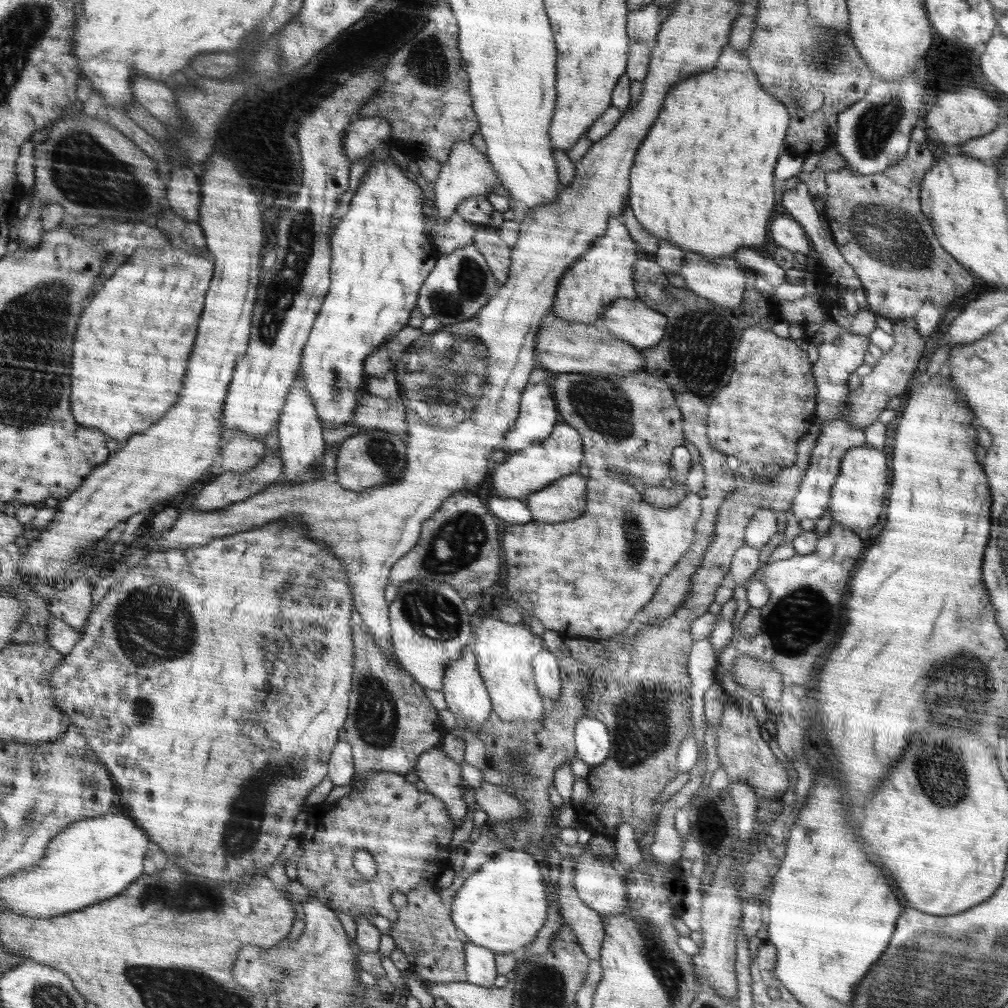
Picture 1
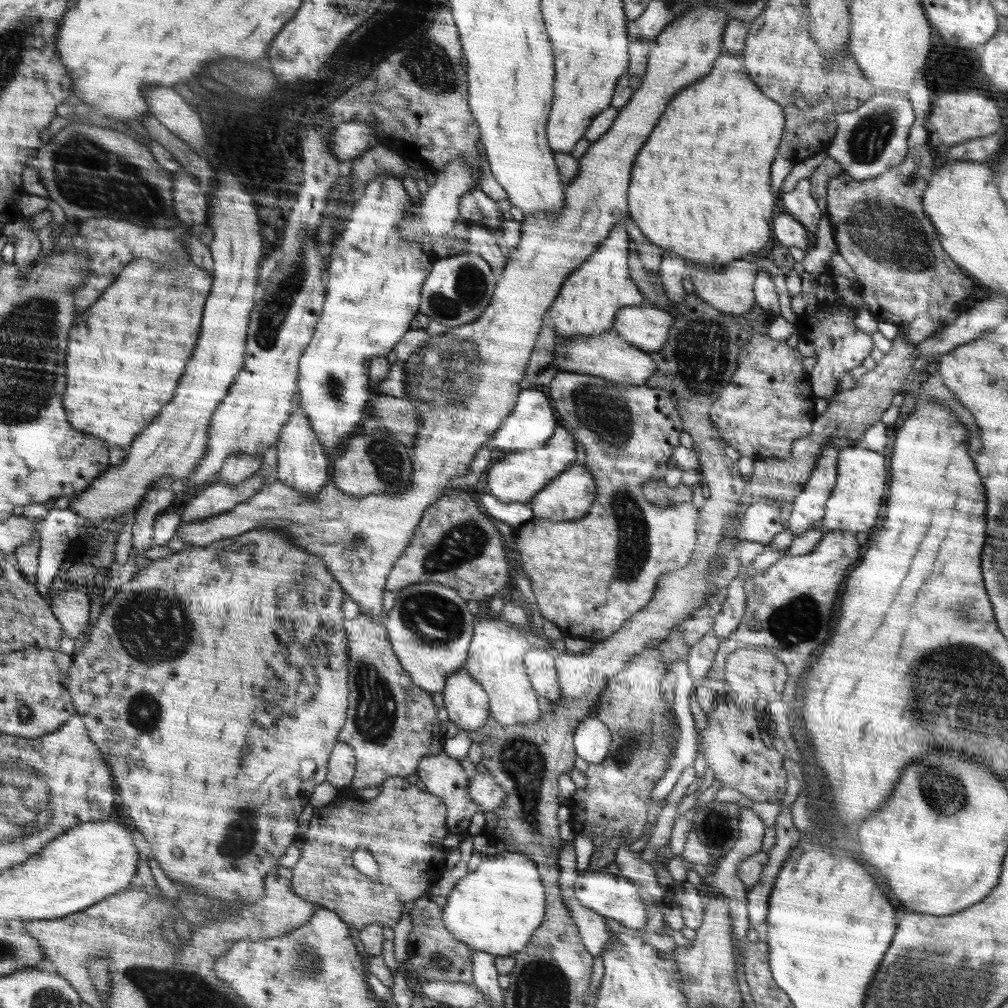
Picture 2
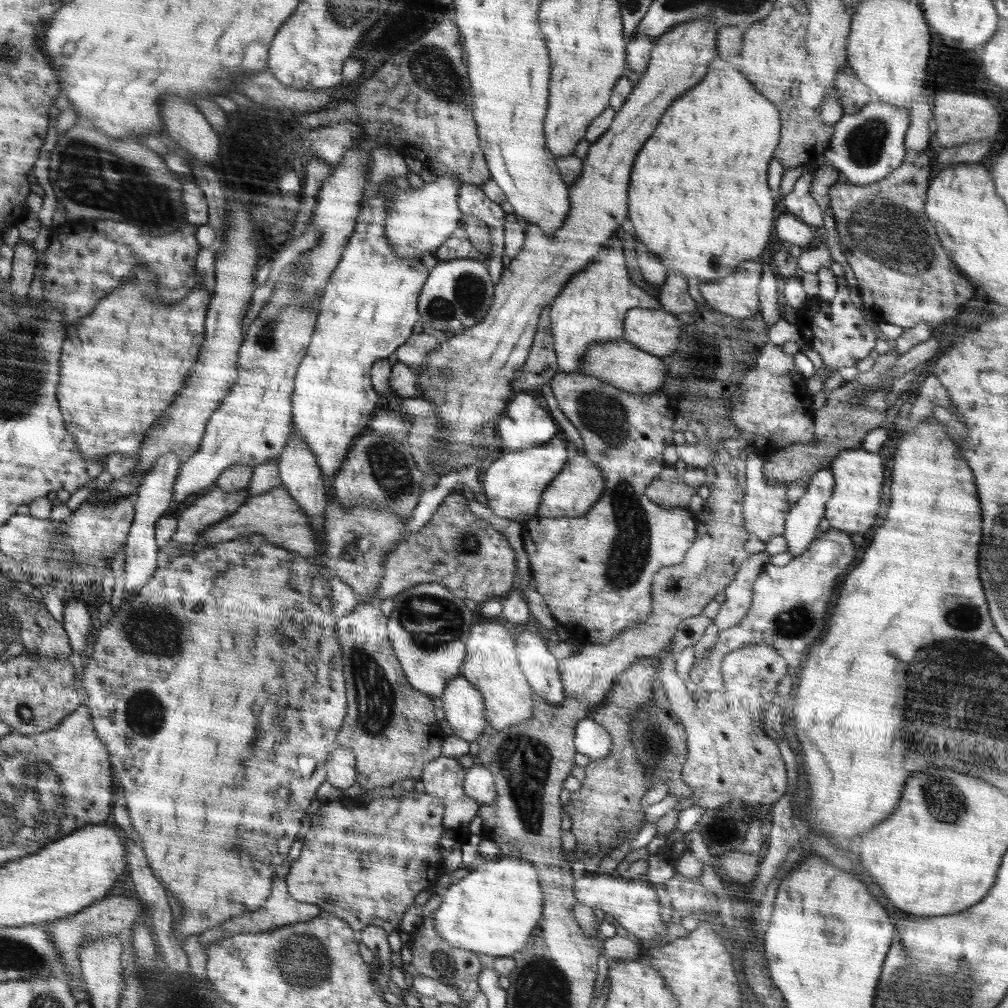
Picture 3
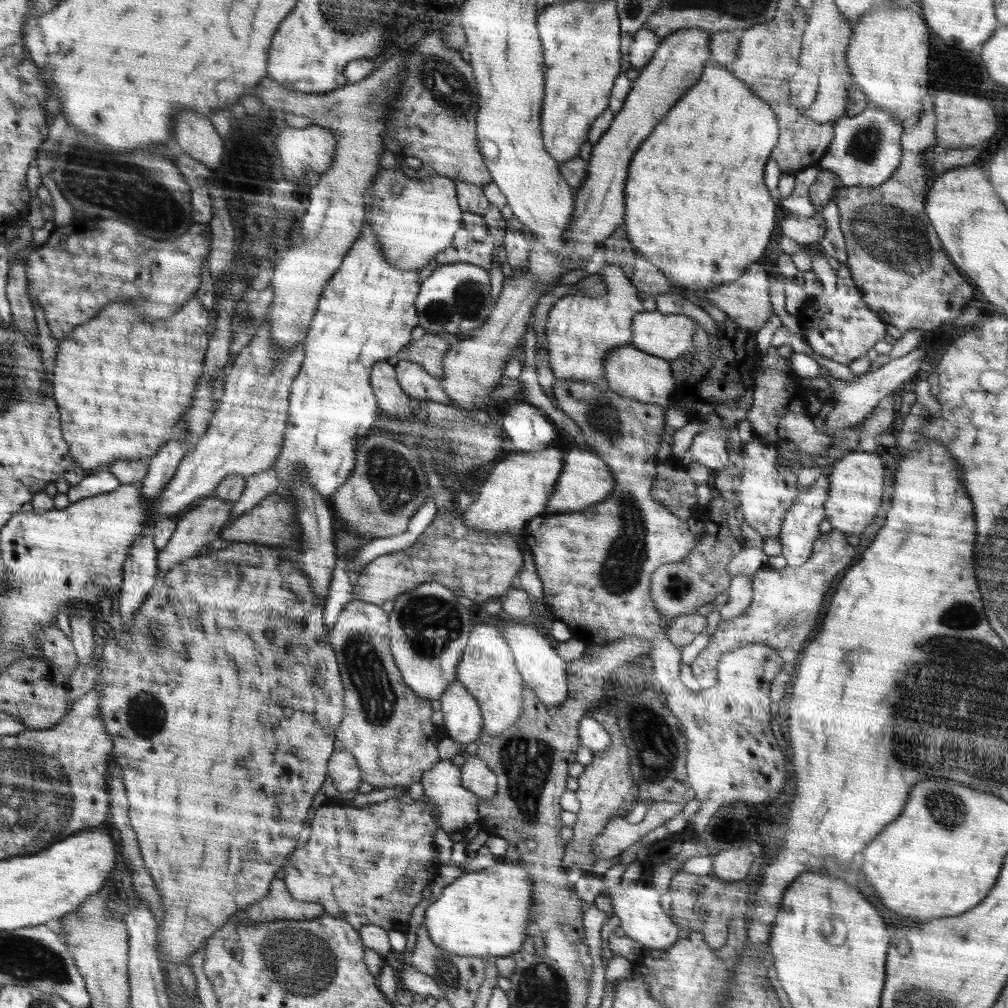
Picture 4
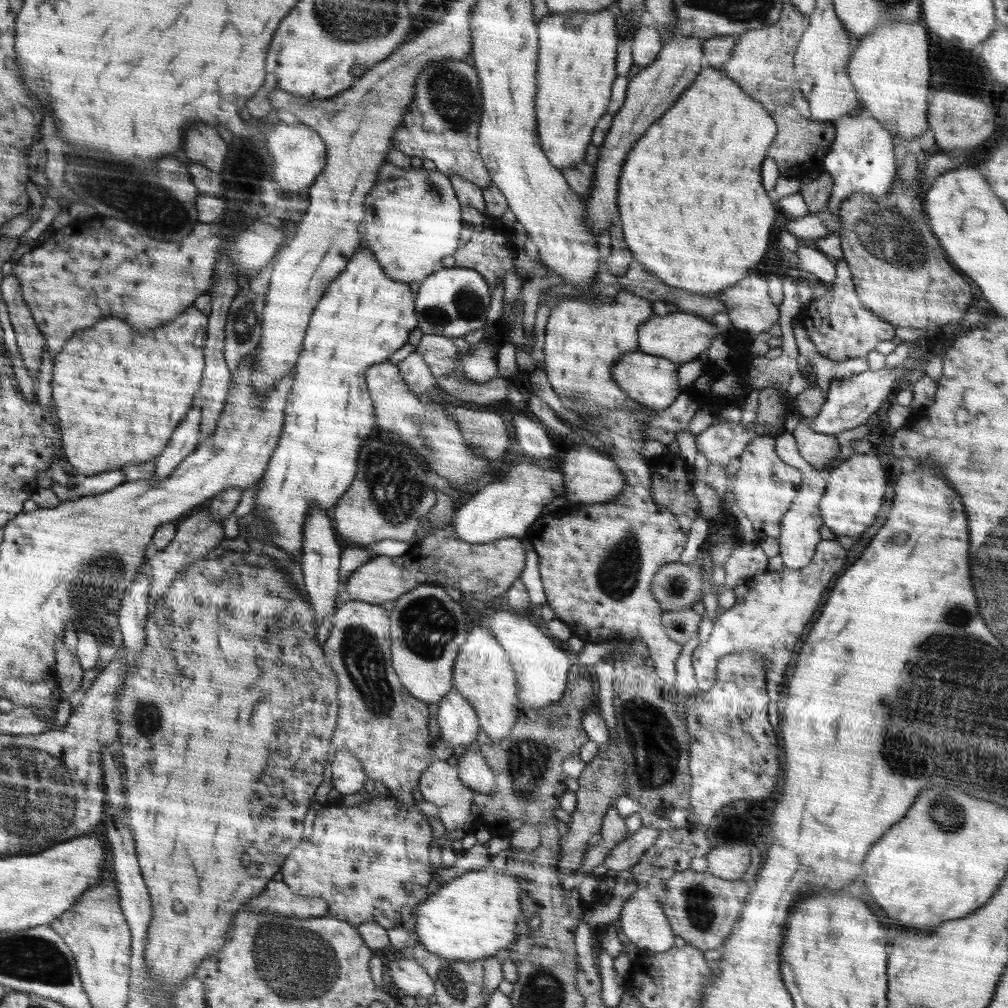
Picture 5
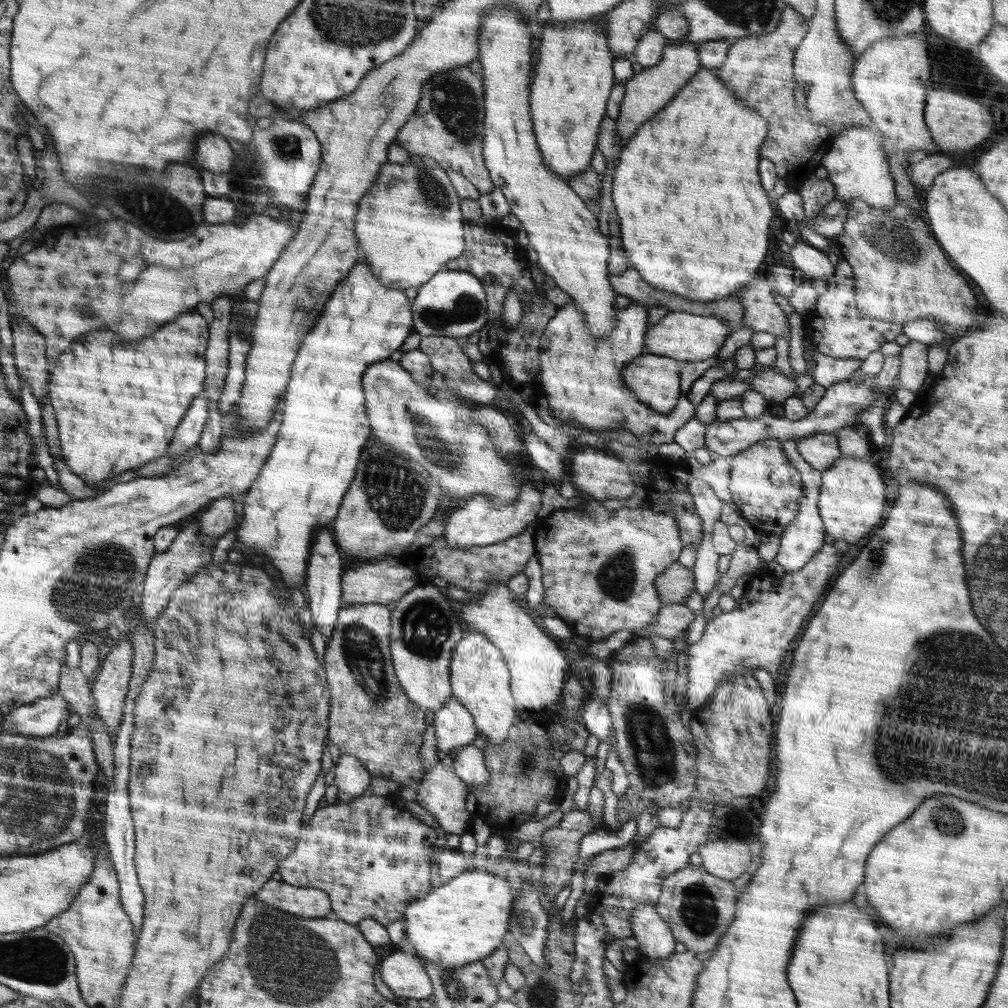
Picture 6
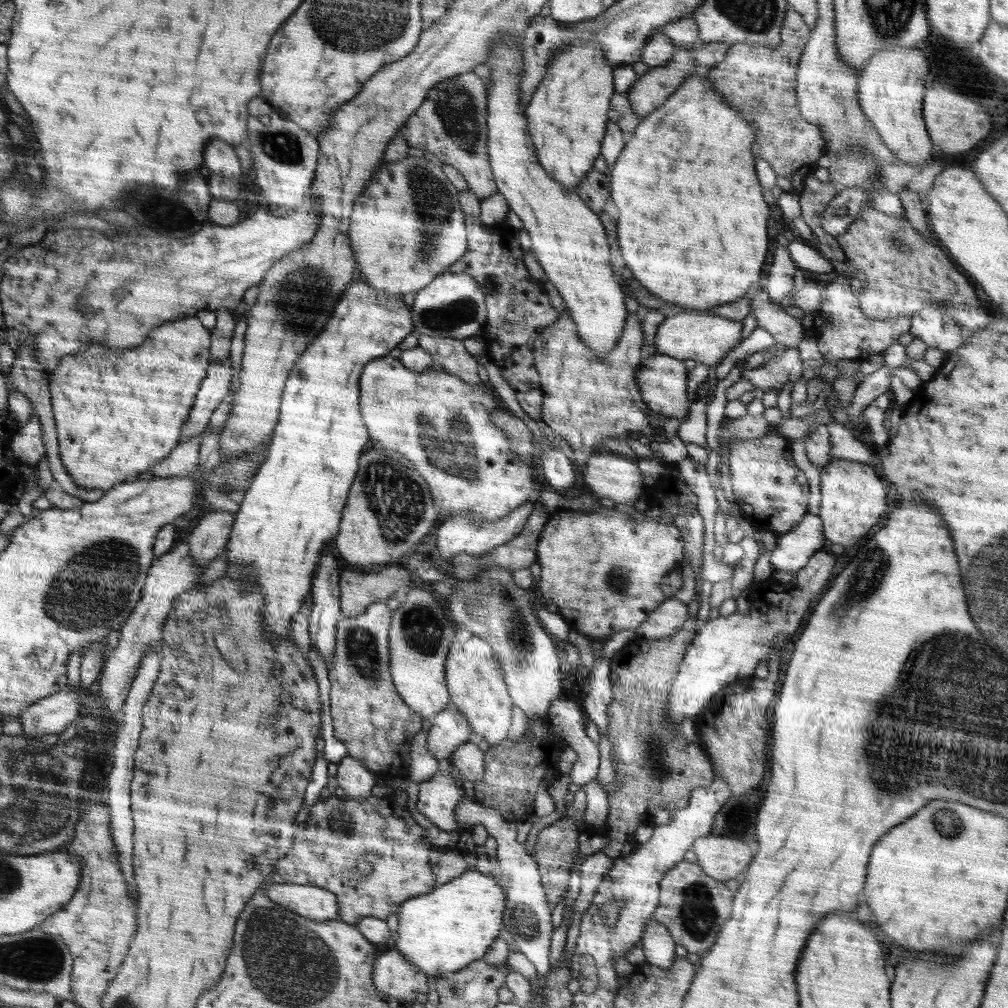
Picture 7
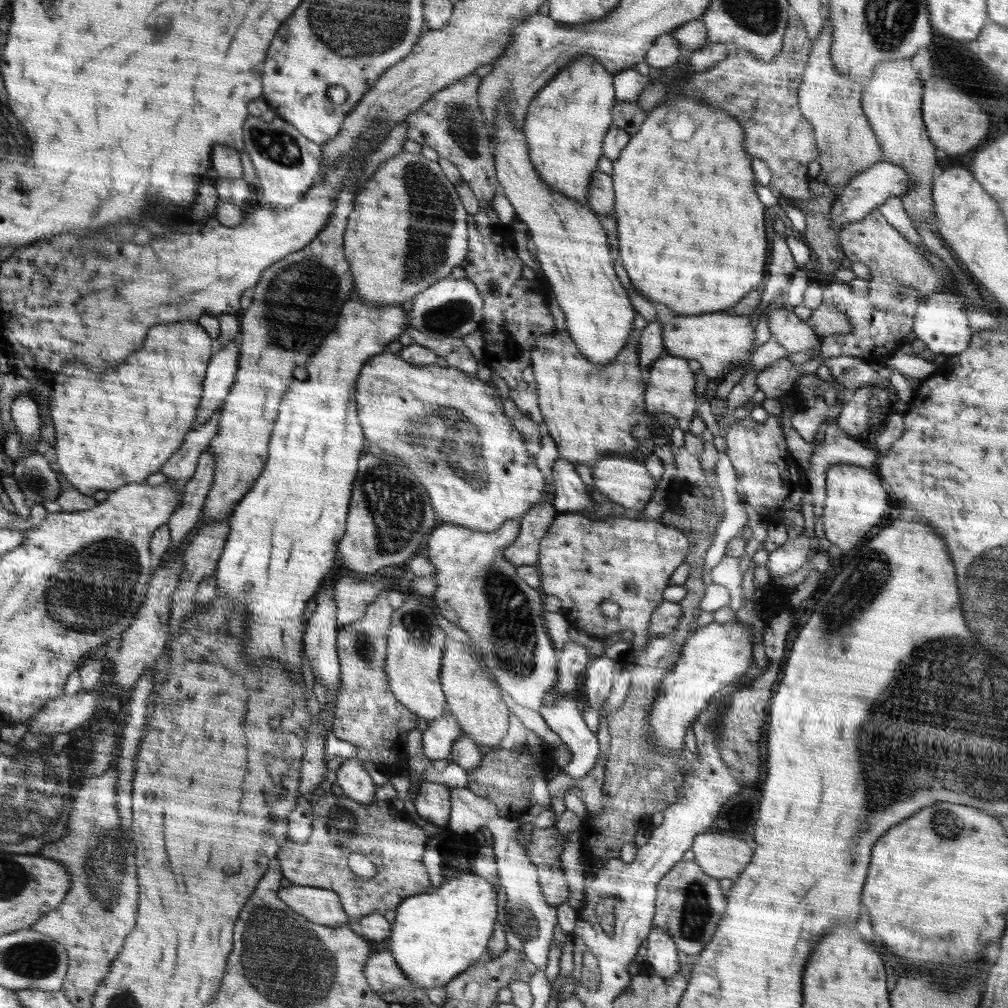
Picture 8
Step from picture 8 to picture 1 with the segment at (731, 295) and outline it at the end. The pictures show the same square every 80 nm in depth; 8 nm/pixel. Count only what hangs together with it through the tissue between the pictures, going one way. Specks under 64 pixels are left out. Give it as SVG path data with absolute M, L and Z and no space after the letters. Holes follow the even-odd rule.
M726 45L723 50L722 56L718 58L716 66L712 70L700 72L700 74L681 80L670 87L670 90L667 92L668 96L663 98L664 108L660 110L654 126L650 128L650 132L644 138L642 146L638 148L634 166L632 166L629 174L630 194L628 202L630 208L636 214L638 222L657 239L662 238L659 242L672 240L673 243L678 244L683 252L696 252L697 255L700 254L700 256L706 256L712 260L733 256L733 252L739 248L752 249L755 246L760 246L766 240L769 224L772 221L768 212L772 212L774 202L776 202L776 198L774 198L774 184L772 184L774 182L774 166L776 166L776 160L782 154L782 143L786 138L789 120L791 119L784 104L778 102L776 98L772 98L766 90L762 90L762 86L758 84L758 79L752 72L752 68L750 68L748 58L732 45Z

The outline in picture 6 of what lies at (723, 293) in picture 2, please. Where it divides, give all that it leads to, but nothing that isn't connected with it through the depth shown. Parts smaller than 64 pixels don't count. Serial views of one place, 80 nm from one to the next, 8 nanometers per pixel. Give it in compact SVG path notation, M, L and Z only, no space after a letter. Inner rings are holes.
M760 277L750 280L736 292L735 298L744 307L741 327L750 327L754 332L765 331L775 337L791 337L797 320L787 316L776 304L768 281L763 282Z

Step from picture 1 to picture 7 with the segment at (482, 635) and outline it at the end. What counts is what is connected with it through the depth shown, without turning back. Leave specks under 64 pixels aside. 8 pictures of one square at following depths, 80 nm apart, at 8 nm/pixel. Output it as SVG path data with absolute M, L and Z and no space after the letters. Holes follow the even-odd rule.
M476 635L466 642L452 641L446 657L445 675L451 704L465 716L471 731L480 734L490 746L500 745L508 736L514 704L492 647Z

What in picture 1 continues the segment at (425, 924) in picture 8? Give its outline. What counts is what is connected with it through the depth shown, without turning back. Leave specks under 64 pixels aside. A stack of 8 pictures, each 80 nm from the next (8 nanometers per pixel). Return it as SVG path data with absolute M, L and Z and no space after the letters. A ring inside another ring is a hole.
M508 848L500 850L475 873L468 875L456 896L450 900L452 922L464 934L466 940L470 939L474 944L489 948L495 953L514 954L531 944L546 922L549 909L546 888L546 882L539 869L539 861L529 851Z

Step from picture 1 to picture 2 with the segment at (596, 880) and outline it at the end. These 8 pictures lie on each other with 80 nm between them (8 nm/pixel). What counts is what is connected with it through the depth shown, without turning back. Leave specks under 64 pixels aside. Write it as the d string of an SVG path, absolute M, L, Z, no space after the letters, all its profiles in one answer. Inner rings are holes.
M587 867L578 873L578 879L574 884L574 896L579 903L586 908L595 910L602 916L621 922L628 928L639 929L643 927L647 916L645 915L645 904L638 895L638 885L625 877L622 877L615 869L591 869Z

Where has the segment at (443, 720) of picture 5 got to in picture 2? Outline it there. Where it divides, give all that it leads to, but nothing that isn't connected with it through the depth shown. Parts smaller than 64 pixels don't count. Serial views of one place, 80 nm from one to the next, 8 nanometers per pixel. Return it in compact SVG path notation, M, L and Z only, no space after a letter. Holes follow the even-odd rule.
M464 667L447 676L445 687L441 693L450 721L455 722L460 730L466 732L478 730L489 724L488 720L491 714L489 713L488 695L482 685L477 680L474 680Z

